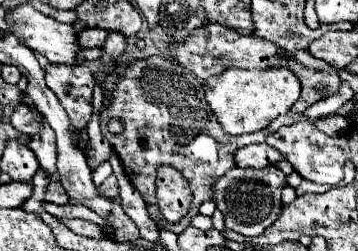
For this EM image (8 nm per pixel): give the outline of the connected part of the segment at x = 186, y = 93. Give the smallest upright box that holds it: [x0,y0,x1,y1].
[101,56,295,235]

